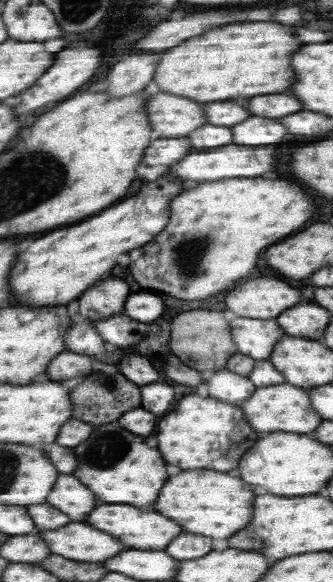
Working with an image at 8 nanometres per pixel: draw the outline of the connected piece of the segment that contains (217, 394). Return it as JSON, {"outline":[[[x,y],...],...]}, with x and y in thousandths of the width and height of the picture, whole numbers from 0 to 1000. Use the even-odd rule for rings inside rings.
{"outline":[[[679,632],[649,637],[619,660],[625,660],[625,682],[715,698],[727,698],[727,692],[736,692],[772,670],[772,663],[748,648]]]}

